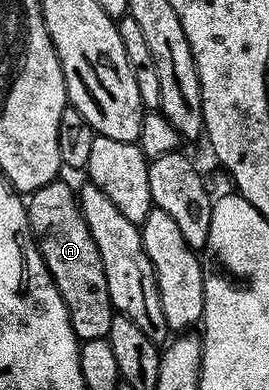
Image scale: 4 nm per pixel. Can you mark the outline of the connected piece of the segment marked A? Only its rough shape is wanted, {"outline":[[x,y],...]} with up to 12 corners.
{"outline":[[76,187],[26,199],[39,255],[75,337],[106,338],[116,309]]}

